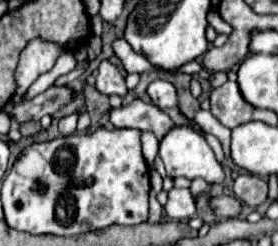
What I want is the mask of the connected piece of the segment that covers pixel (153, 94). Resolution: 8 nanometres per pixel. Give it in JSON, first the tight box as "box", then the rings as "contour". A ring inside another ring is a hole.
{"box":[147,80,177,110],"contour":[[[153,80],[149,86],[147,86],[147,96],[151,98],[151,102],[155,106],[159,106],[161,110],[165,108],[175,108],[177,106],[177,92],[173,88],[171,82],[167,80]]]}

